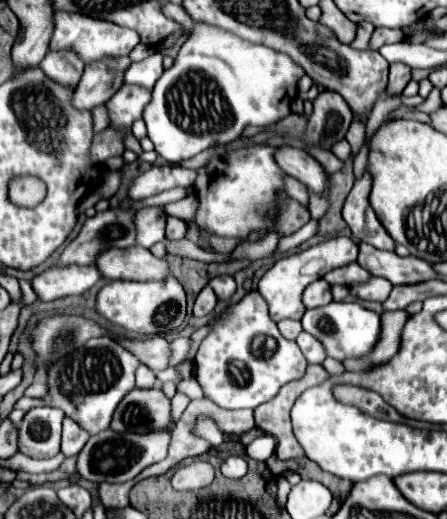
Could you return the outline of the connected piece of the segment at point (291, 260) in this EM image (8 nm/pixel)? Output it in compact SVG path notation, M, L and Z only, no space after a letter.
M337 236L337 238L331 238L331 240L325 240L317 246L311 246L303 252L297 252L293 256L287 256L287 258L281 258L275 262L275 266L271 266L265 276L259 280L259 294L265 298L267 306L269 306L269 314L275 322L283 320L283 318L293 318L293 320L301 320L303 312L305 312L305 306L301 302L301 294L303 290L323 278L329 270L333 268L339 268L339 266L347 266L351 262L357 260L357 244L349 238L343 238L343 236Z

